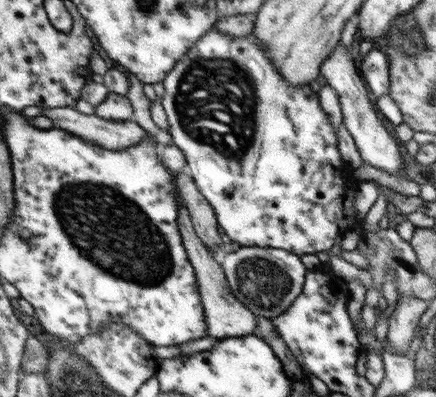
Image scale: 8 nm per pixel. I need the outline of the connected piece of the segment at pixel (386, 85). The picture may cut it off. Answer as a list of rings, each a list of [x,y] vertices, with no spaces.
[[[372,49],[361,64],[361,72],[368,81],[369,89],[377,99],[381,95],[387,95],[391,88],[390,65],[388,58],[383,52]]]

